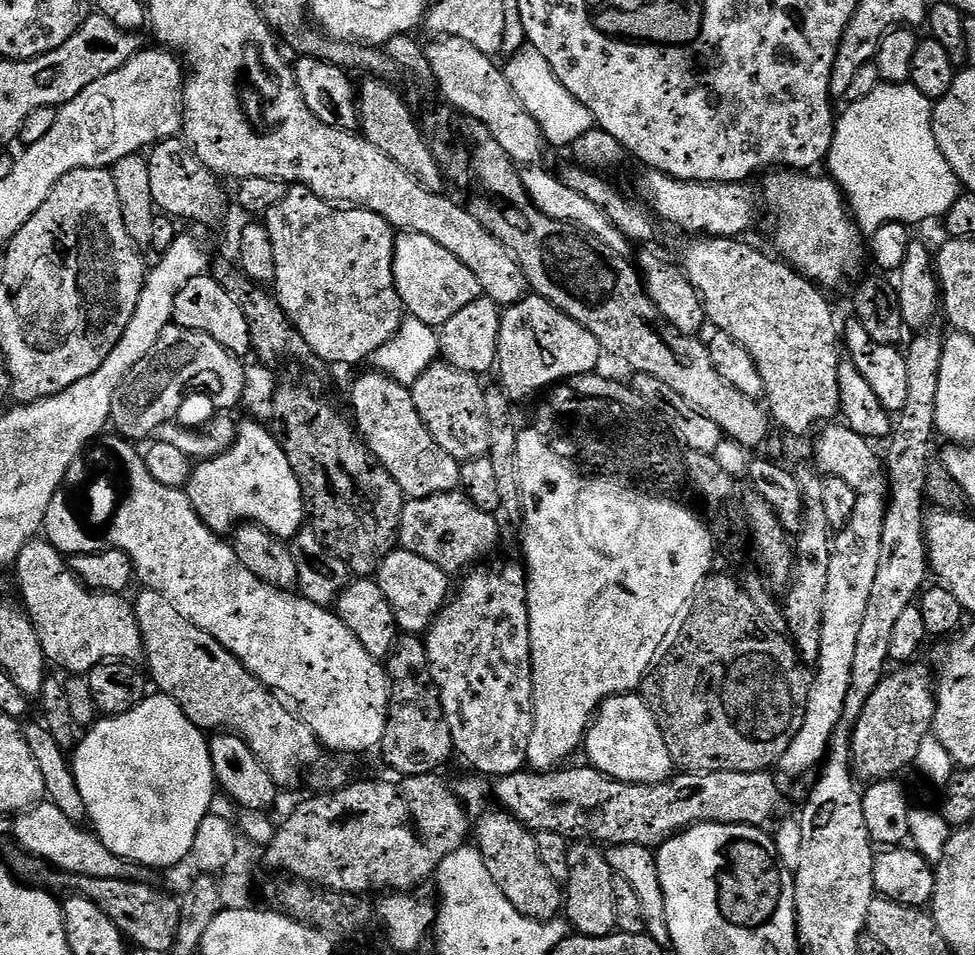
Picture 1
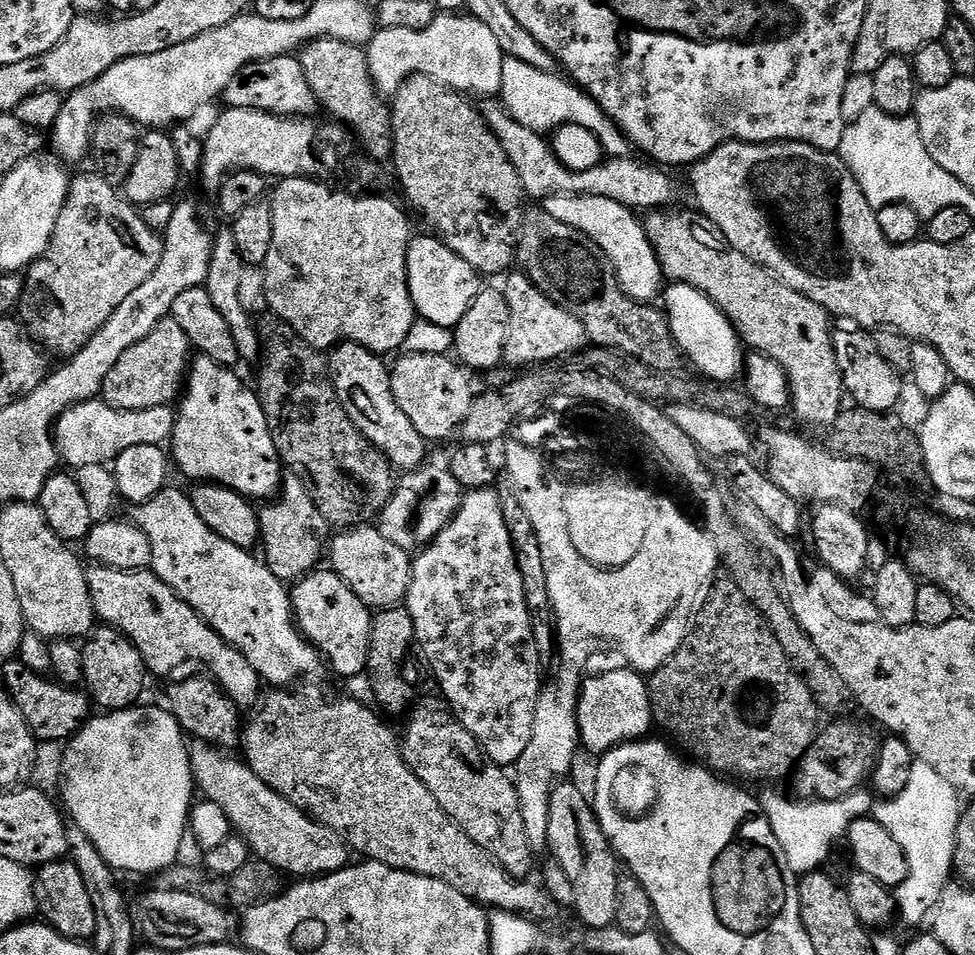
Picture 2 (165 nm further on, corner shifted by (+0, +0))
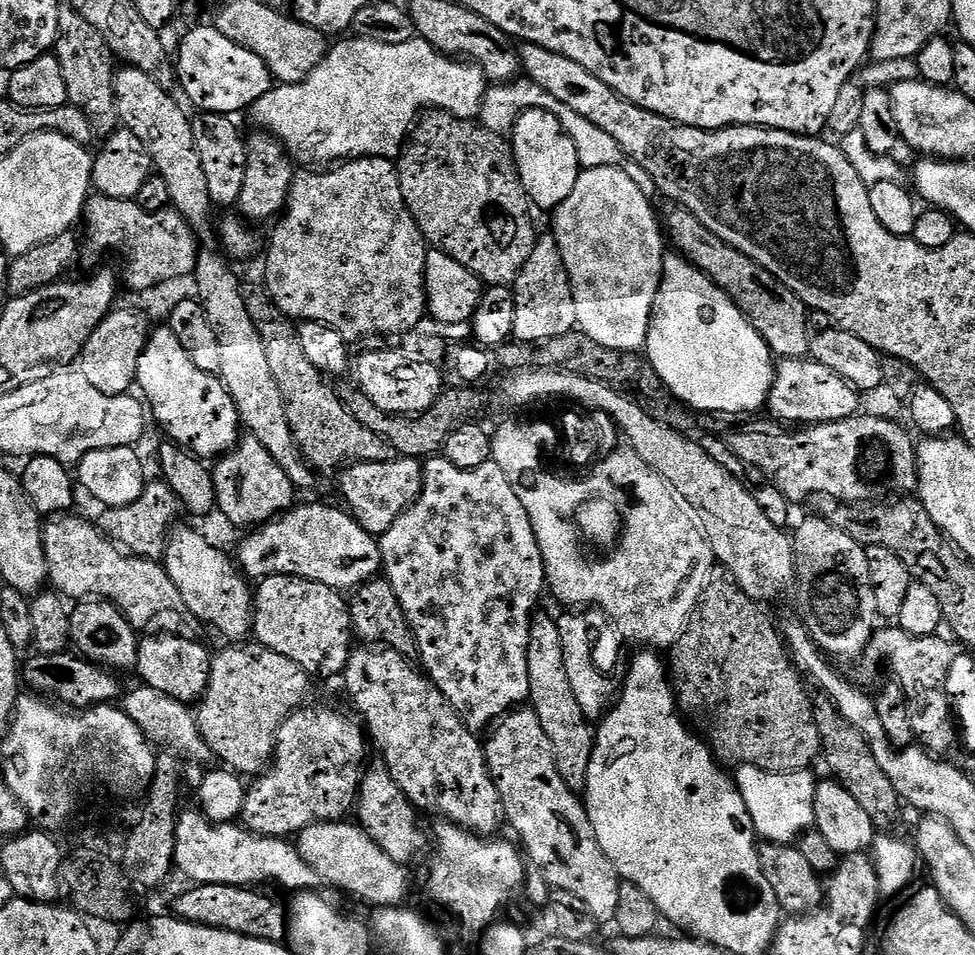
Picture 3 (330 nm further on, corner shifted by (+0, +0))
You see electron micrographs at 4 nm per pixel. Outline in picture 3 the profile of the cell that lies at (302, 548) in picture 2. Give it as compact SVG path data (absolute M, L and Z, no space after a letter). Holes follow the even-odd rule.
M251 434L245 435L217 464L220 465L212 468L216 508L236 528L252 530L261 524L268 524L297 503L296 485L290 482L286 470L270 458L270 450L266 450L266 446L262 446L262 442Z

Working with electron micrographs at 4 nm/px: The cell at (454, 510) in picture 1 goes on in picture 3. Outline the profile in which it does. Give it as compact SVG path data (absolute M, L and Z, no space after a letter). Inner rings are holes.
M408 456L394 460L365 460L349 463L339 476L340 492L344 495L347 511L359 522L362 530L379 538L419 498L424 485L424 465Z

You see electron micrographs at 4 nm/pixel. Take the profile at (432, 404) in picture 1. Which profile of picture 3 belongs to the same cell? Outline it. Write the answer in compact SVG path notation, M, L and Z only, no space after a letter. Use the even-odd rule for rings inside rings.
M375 350L365 356L355 357L355 383L360 391L367 394L370 402L378 406L378 410L386 410L392 416L418 416L430 410L442 391L440 372L434 366L425 366L422 362L413 362L401 352Z

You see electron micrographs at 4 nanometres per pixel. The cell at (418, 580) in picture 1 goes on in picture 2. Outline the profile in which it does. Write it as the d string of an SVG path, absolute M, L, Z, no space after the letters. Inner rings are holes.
M357 526L337 531L330 540L330 560L331 556L331 571L339 574L367 608L399 608L407 601L413 557L402 546L394 546L394 542L382 538L379 527Z

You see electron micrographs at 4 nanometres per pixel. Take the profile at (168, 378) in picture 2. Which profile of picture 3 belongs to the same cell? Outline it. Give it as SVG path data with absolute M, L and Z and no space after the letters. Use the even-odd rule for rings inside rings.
M120 308L108 313L104 317L104 321L92 331L90 338L86 342L86 346L80 352L78 361L78 370L87 380L90 386L95 386L97 390L102 390L102 394L107 396L123 396L129 391L128 387L136 384L136 371L138 370L138 360L142 358L142 350L148 344L150 335L150 327L148 328L148 320L136 308Z

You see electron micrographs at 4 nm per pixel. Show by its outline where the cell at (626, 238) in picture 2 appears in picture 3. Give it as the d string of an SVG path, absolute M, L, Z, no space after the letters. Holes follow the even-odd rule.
M617 166L615 168L585 168L580 173L580 177L577 180L577 185L574 186L573 193L570 194L568 198L557 208L554 210L554 217L552 220L552 228L551 231L554 233L556 237L556 241L558 242L558 246L560 247L560 253L562 254L562 258L566 262L566 270L568 271L568 277L572 279L572 293L574 294L574 298L576 299L576 323L578 325L579 331L584 332L590 338L594 338L594 342L600 343L602 346L606 346L610 350L618 350L619 352L640 352L641 350L647 349L648 347L648 331L650 330L650 326L652 325L652 311L656 308L656 299L658 298L658 294L660 293L660 281L664 279L664 258L666 255L666 247L664 248L664 238L666 242L666 236L660 233L660 224L656 221L656 212L652 209L653 201L646 195L644 191L637 186L631 178L628 177L627 171L623 167Z

